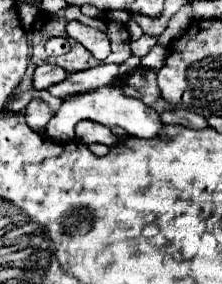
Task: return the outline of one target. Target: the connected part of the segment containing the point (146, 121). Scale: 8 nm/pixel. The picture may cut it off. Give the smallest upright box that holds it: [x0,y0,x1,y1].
[47,82,163,142]

